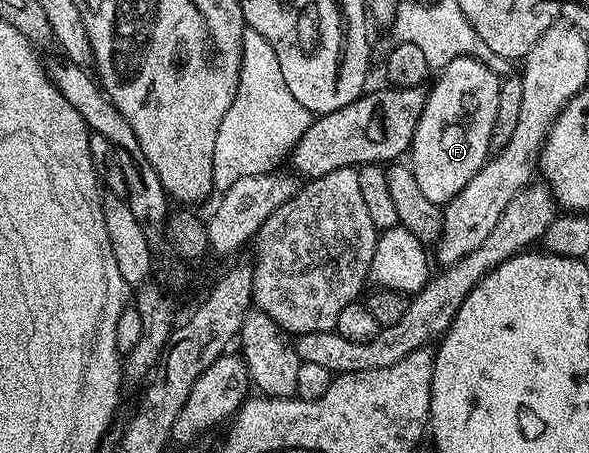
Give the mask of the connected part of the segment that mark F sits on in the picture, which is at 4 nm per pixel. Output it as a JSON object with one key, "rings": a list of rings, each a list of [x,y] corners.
{"rings":[[[460,56],[451,60],[445,67],[440,68],[437,84],[428,88],[425,96],[425,108],[419,117],[419,125],[415,129],[415,137],[411,148],[411,166],[415,173],[415,182],[419,185],[423,197],[427,201],[444,205],[450,203],[479,173],[479,169],[485,164],[486,159],[490,158],[491,133],[495,129],[495,113],[499,110],[499,85],[501,79],[491,71],[484,63],[471,56]]]}

